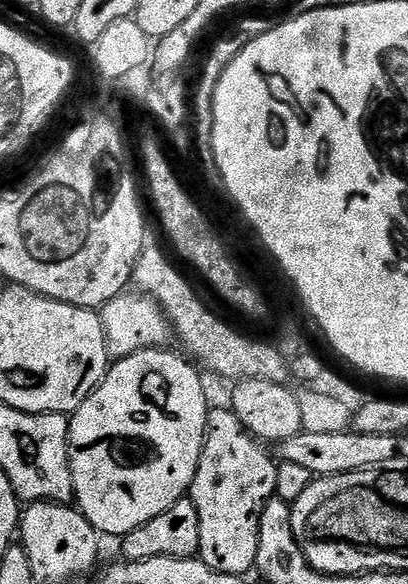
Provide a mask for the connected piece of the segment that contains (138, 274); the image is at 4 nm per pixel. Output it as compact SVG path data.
M153 242L146 243L141 257L137 259L137 265L133 267L132 283L138 284L141 287L138 289L149 299L156 300L166 320L169 321L176 339L177 336L181 339L182 346L180 347L198 365L206 364L211 371L226 376L229 382L266 380L276 384L288 385L290 383L288 361L282 358L276 345L247 338L233 329L231 325L224 324L197 297L196 290L173 269L172 262L153 245Z

